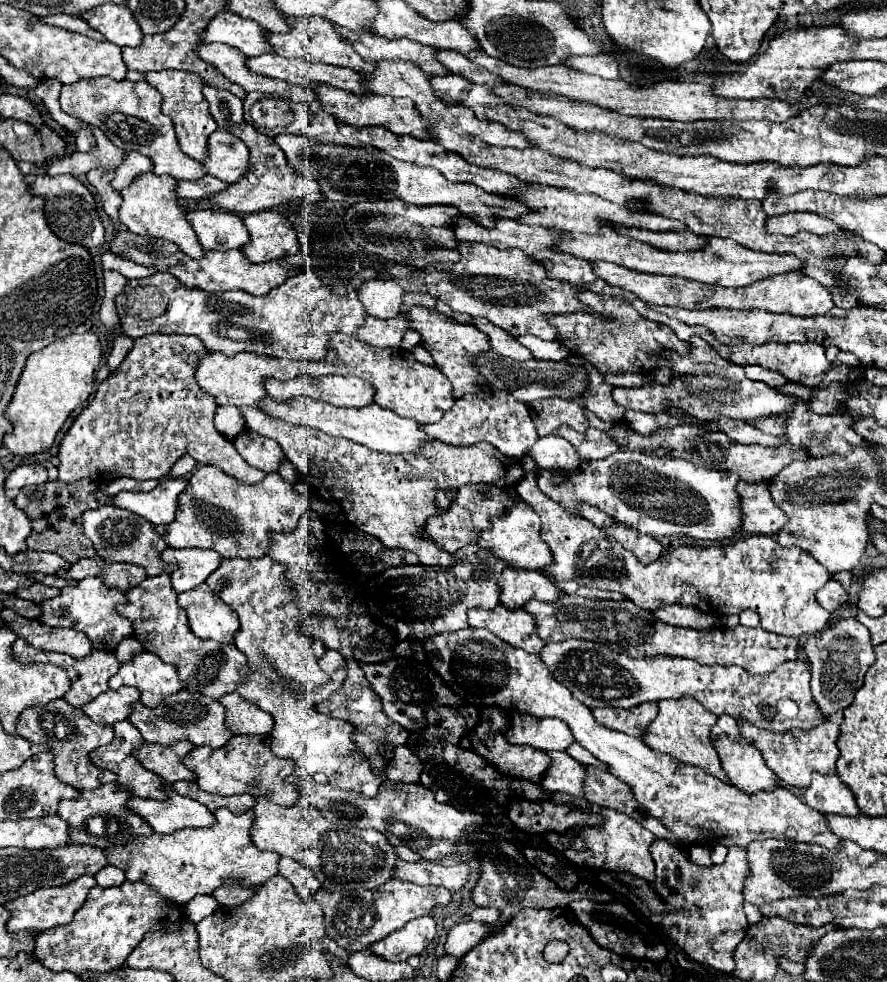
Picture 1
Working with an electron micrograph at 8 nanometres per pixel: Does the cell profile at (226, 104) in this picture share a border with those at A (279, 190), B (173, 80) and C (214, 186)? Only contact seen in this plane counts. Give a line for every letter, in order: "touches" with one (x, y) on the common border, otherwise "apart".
A: touches (235, 123)
B: touches (208, 107)
C: apart

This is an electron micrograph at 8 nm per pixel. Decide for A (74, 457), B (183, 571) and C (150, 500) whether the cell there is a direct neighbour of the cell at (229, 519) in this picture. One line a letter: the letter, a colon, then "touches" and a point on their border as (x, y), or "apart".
A: touches (232, 475)
B: touches (198, 548)
C: touches (177, 505)

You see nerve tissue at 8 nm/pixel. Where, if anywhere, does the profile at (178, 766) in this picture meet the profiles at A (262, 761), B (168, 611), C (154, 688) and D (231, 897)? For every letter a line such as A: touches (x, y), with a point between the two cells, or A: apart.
A: touches (190, 767)
B: apart
C: apart
D: apart

